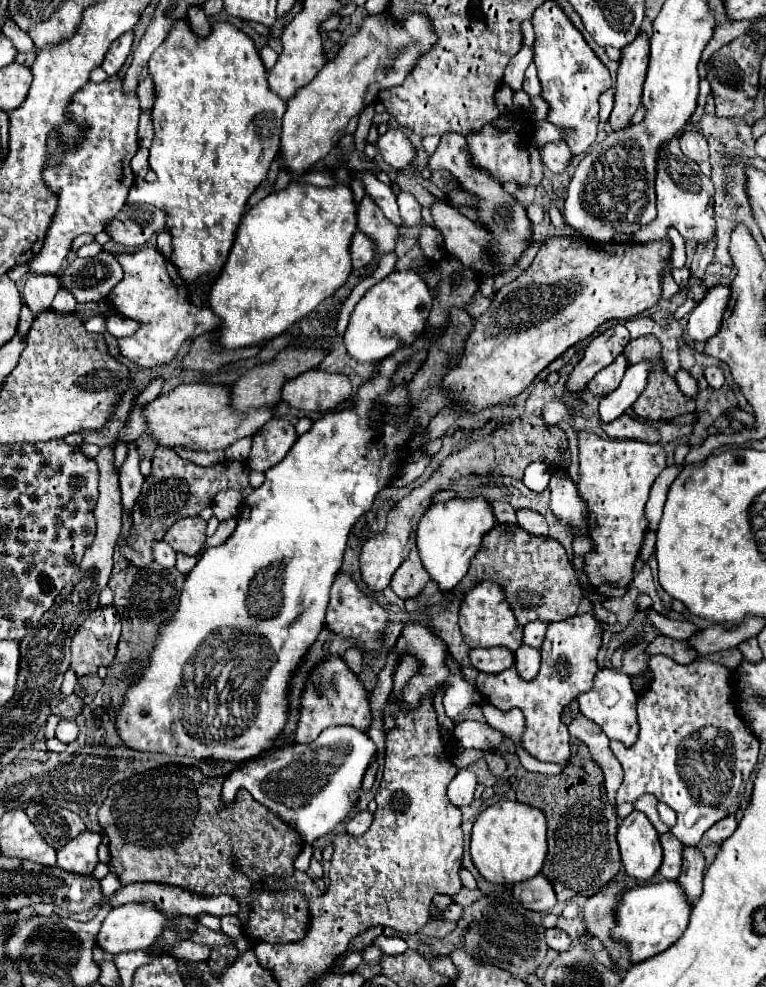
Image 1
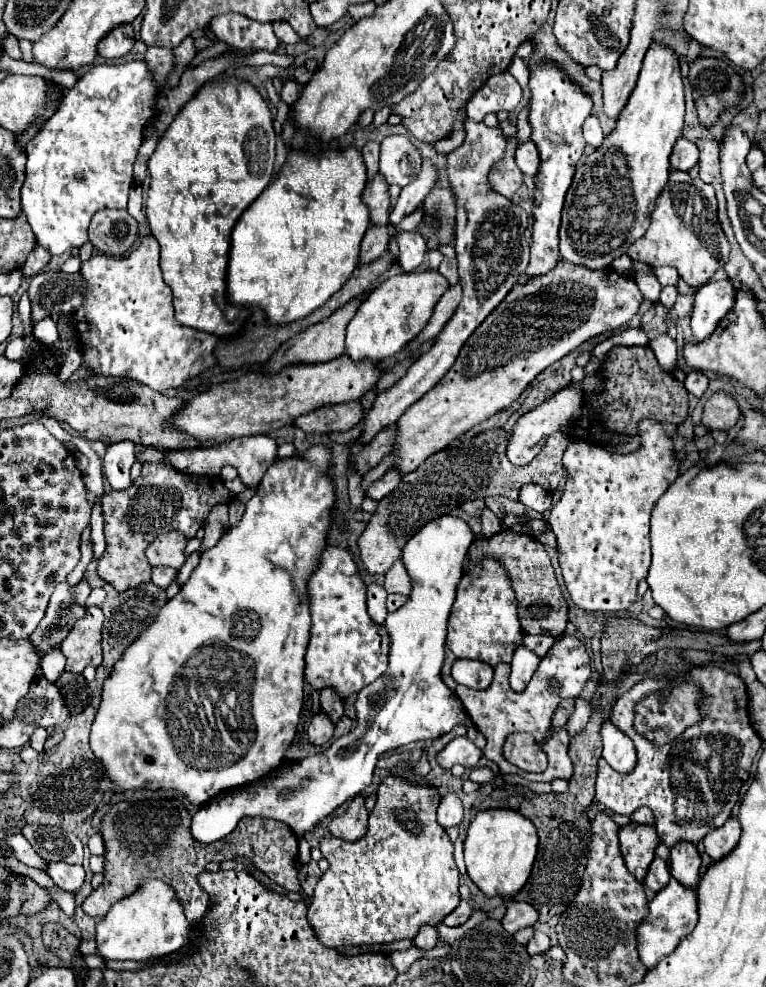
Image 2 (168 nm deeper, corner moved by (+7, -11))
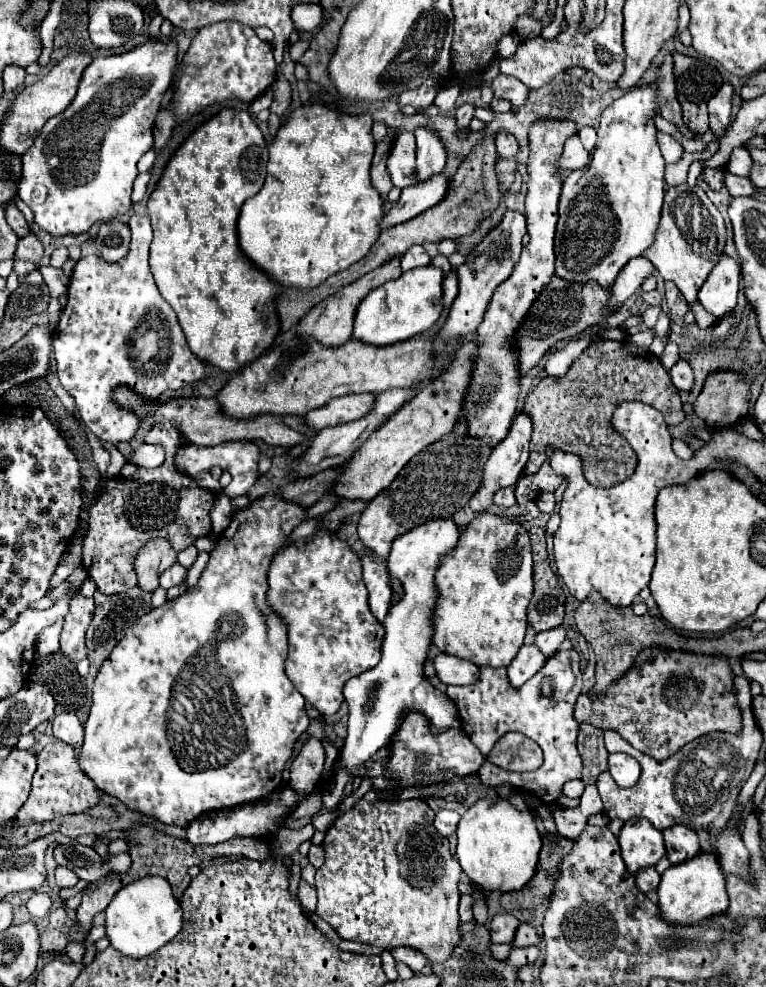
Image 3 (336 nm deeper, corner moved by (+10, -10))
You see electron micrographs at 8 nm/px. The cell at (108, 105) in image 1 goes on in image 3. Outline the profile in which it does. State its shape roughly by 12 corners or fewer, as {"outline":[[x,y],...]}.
{"outline":[[174,41],[96,57],[22,155],[52,237],[122,217]]}

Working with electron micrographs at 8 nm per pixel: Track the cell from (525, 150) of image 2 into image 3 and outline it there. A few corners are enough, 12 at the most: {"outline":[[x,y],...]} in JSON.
{"outline":[[500,131],[496,135],[498,155],[504,159],[520,153],[516,137]]}

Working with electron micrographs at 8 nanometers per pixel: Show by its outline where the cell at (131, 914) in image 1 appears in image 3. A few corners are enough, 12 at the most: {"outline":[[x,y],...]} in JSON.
{"outline":[[158,875],[122,887],[104,911],[110,947],[148,957],[182,929]]}

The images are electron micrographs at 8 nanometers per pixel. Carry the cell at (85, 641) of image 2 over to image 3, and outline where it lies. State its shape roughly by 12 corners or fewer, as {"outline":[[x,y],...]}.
{"outline":[[76,595],[64,617],[60,649],[70,661],[88,657],[86,631],[94,599]]}

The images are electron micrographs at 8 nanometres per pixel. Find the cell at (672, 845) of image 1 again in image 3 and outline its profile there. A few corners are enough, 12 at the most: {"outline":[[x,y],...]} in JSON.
{"outline":[[654,867],[636,873],[636,885],[642,893],[656,889],[660,875]]}

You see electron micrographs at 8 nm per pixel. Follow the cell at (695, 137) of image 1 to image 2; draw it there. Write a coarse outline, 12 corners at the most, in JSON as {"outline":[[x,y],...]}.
{"outline":[[687,138],[673,146],[671,168],[689,170],[699,162],[699,150]]}

